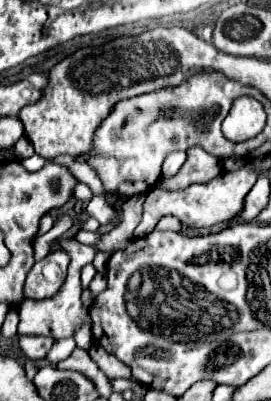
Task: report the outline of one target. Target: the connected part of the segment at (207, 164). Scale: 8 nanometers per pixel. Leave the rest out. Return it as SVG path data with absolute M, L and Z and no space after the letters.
M192 147L186 151L186 163L182 165L182 169L168 179L160 179L160 187L162 189L186 189L188 185L194 183L208 183L212 177L222 173L222 163L220 159L208 155L204 149L200 147Z

